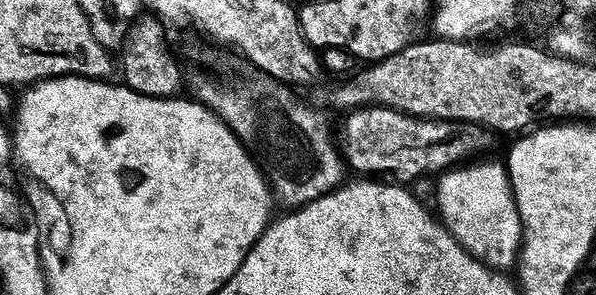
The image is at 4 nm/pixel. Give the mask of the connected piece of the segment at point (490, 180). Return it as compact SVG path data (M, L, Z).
M478 161L449 169L438 178L439 209L437 208L437 213L467 253L477 258L482 265L503 271L508 268L506 265L514 266L518 262L523 248L523 220L515 202L515 193L511 190L511 178L507 176L506 164L497 165L493 161Z

